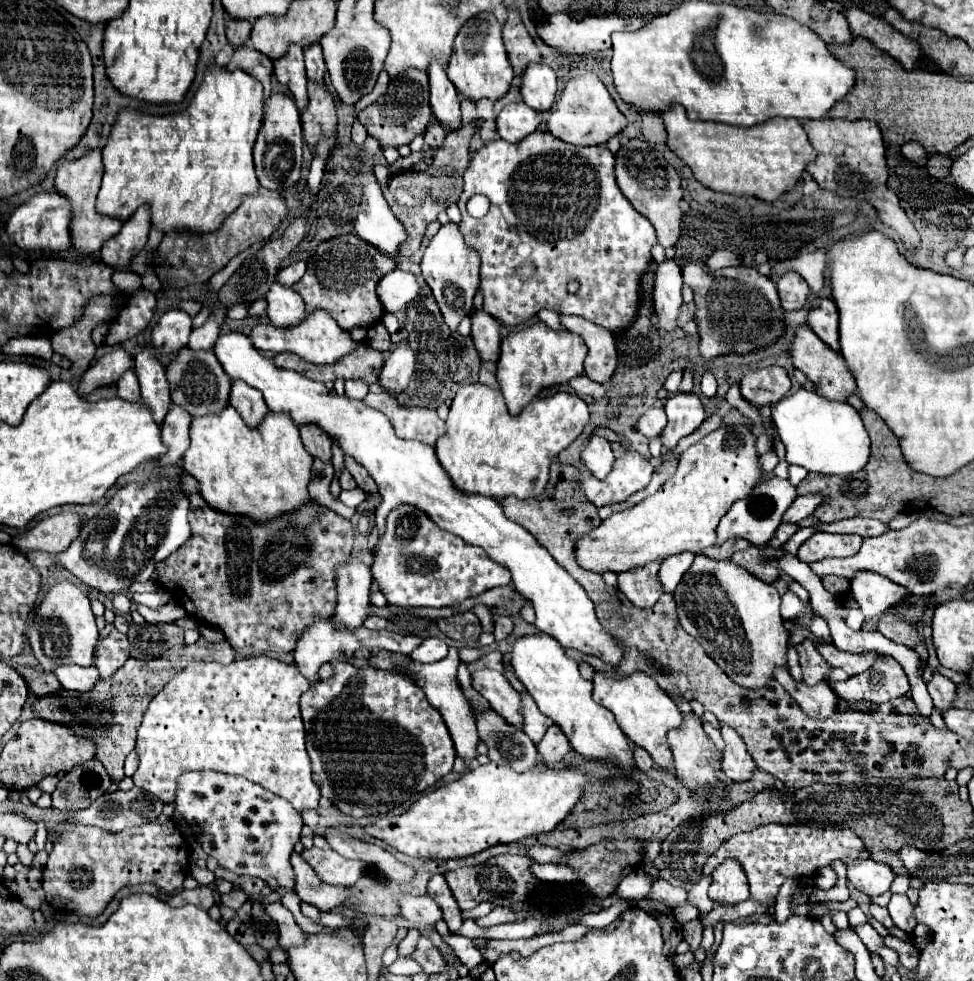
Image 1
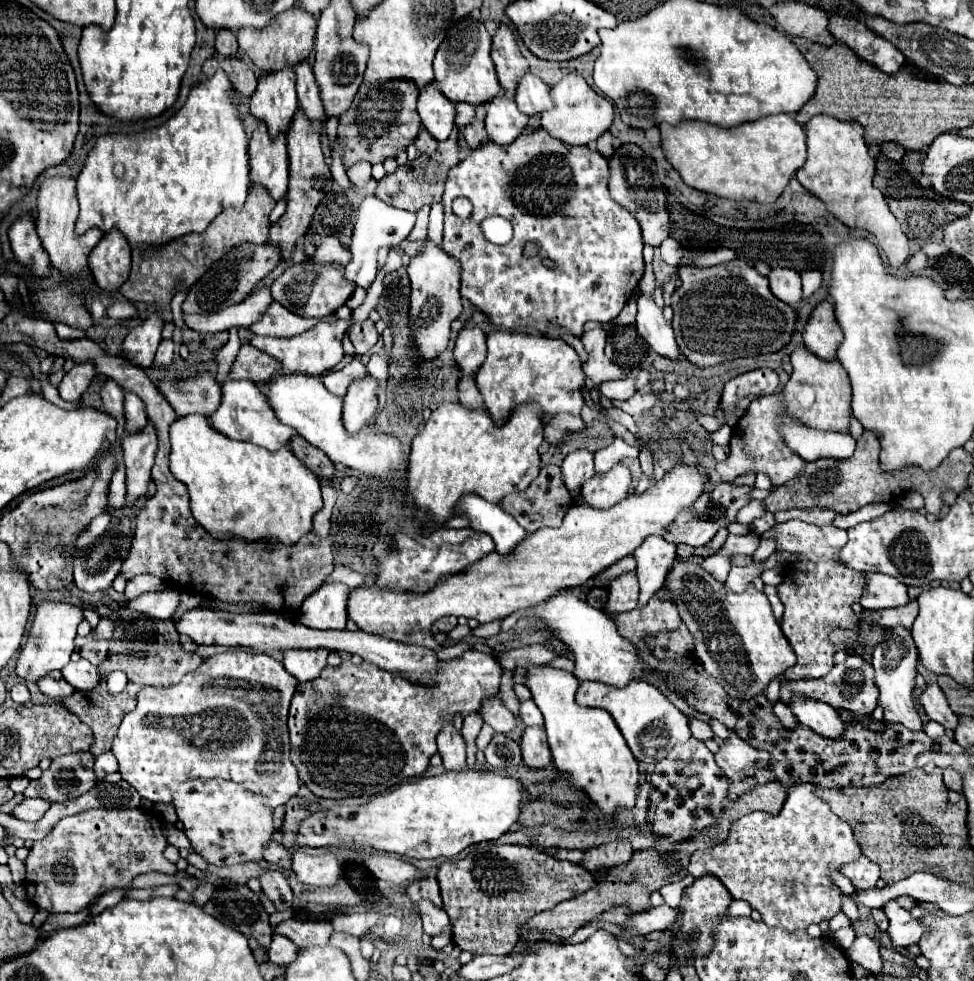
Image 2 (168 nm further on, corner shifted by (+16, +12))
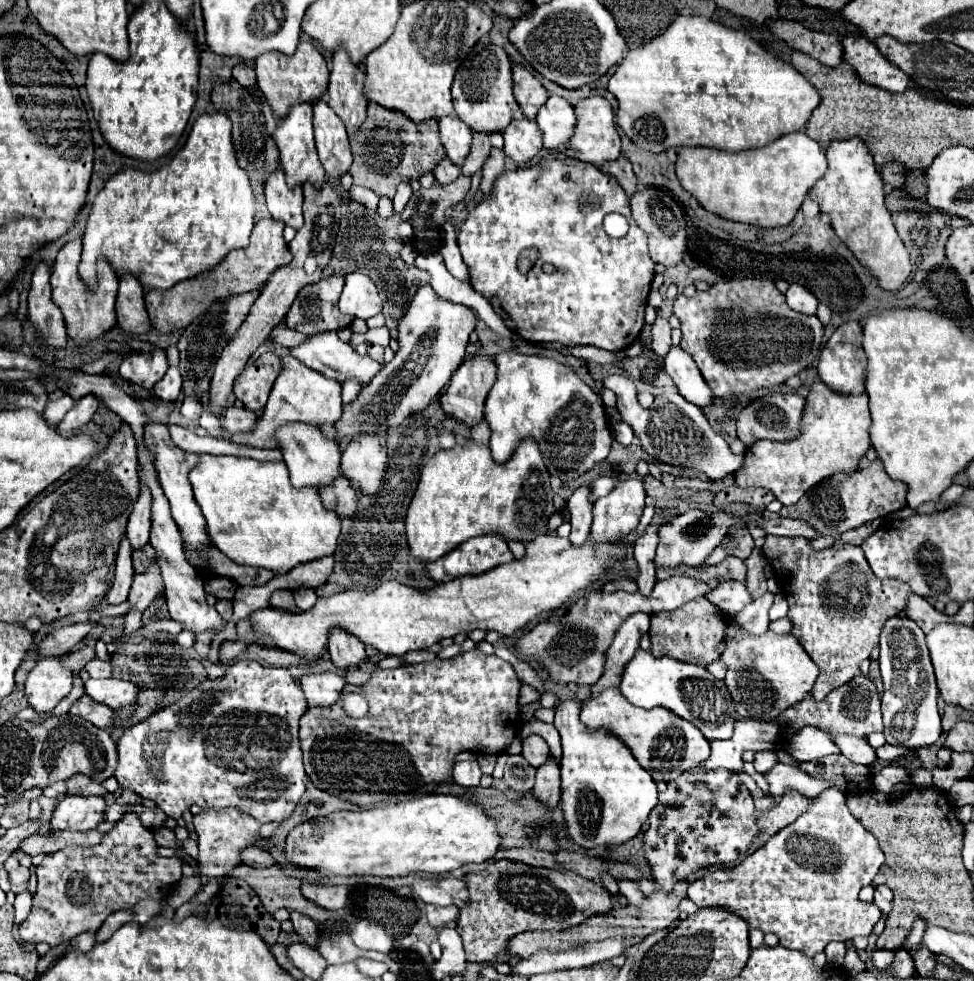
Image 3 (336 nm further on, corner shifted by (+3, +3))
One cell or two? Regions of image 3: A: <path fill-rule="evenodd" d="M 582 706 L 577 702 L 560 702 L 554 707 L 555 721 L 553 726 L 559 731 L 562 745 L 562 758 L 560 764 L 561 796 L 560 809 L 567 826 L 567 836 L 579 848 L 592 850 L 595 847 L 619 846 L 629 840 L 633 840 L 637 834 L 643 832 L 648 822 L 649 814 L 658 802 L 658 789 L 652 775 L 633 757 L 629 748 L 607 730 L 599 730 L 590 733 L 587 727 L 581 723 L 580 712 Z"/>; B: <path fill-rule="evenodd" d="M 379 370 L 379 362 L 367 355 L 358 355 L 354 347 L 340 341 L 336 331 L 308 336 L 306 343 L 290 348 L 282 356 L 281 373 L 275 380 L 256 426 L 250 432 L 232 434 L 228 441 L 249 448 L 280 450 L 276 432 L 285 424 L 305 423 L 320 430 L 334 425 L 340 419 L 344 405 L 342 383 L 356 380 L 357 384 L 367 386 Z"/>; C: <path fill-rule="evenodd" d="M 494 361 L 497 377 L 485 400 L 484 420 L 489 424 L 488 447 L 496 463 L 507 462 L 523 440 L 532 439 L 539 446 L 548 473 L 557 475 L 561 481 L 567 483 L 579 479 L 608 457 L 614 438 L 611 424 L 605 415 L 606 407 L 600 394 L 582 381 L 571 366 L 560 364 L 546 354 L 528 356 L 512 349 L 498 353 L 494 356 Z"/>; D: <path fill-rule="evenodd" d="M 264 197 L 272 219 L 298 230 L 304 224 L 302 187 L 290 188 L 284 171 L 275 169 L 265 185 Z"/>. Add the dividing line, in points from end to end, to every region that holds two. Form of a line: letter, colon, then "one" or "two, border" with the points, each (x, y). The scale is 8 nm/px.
A: one
B: two, border (287, 352), (305, 365), (329, 378), (335, 379), (341, 384)
C: one
D: one

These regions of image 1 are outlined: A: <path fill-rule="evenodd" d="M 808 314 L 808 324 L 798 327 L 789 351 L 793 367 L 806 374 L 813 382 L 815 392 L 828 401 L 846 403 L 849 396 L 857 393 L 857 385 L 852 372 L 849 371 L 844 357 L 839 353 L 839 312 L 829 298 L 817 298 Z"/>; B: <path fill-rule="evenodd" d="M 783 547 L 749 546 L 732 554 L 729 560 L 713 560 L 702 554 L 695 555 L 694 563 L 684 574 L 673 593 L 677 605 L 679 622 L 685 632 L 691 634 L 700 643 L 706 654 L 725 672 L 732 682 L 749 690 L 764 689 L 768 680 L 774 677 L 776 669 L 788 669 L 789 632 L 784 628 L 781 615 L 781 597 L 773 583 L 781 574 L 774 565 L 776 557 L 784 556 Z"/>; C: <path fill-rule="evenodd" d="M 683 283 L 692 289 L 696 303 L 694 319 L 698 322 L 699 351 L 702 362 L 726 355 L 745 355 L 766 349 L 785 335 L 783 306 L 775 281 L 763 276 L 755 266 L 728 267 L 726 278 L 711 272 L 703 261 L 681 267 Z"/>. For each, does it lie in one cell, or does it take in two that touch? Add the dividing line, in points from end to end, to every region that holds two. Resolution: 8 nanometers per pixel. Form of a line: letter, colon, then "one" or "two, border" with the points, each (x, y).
A: two, border (806, 325), (828, 346), (838, 352)
B: two, border (730, 559), (735, 565), (747, 570), (761, 581), (772, 584)
C: one

